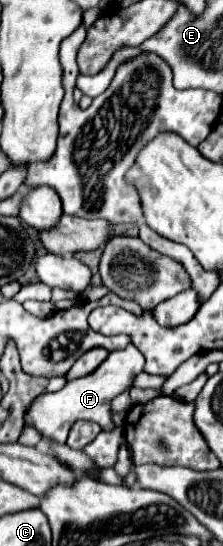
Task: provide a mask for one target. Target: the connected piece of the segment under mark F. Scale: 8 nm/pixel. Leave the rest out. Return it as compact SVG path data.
M128 344L122 350L110 352L108 358L100 364L100 368L96 372L88 374L86 378L68 382L62 390L58 390L54 394L38 396L26 414L26 424L36 426L44 438L54 438L56 442L66 442L68 430L72 428L72 424L76 420L92 420L92 422L100 424L102 430L110 430L110 428L114 428L114 424L110 420L112 398L116 394L124 392L126 388L130 388L134 376L138 372L142 372L142 368L144 368L144 356L134 344Z

